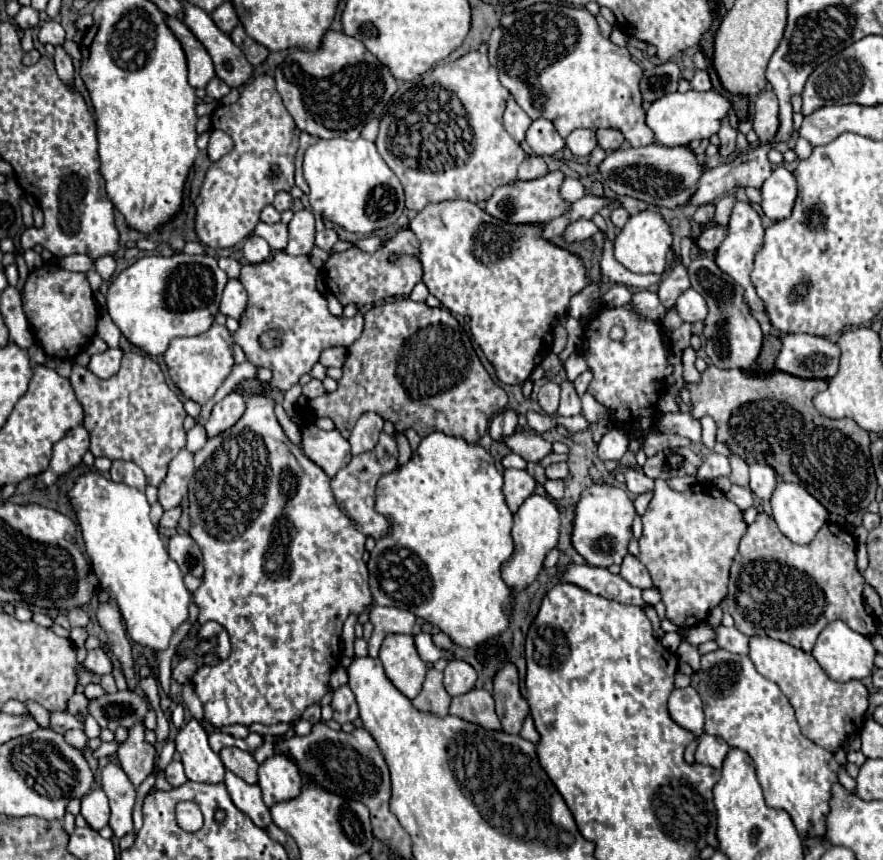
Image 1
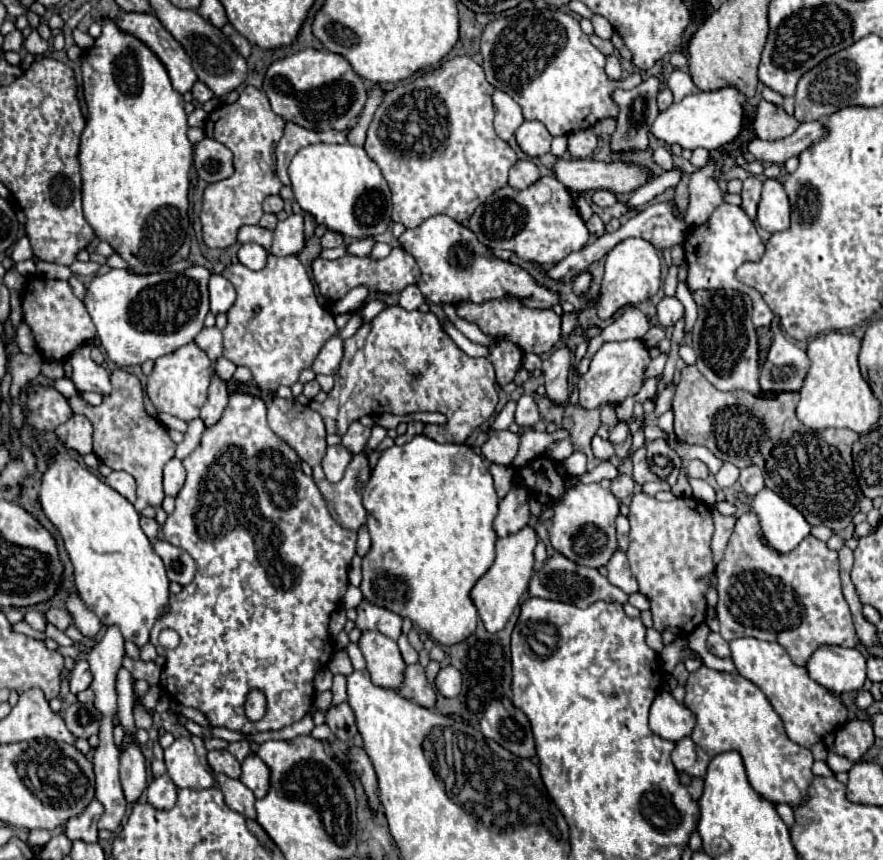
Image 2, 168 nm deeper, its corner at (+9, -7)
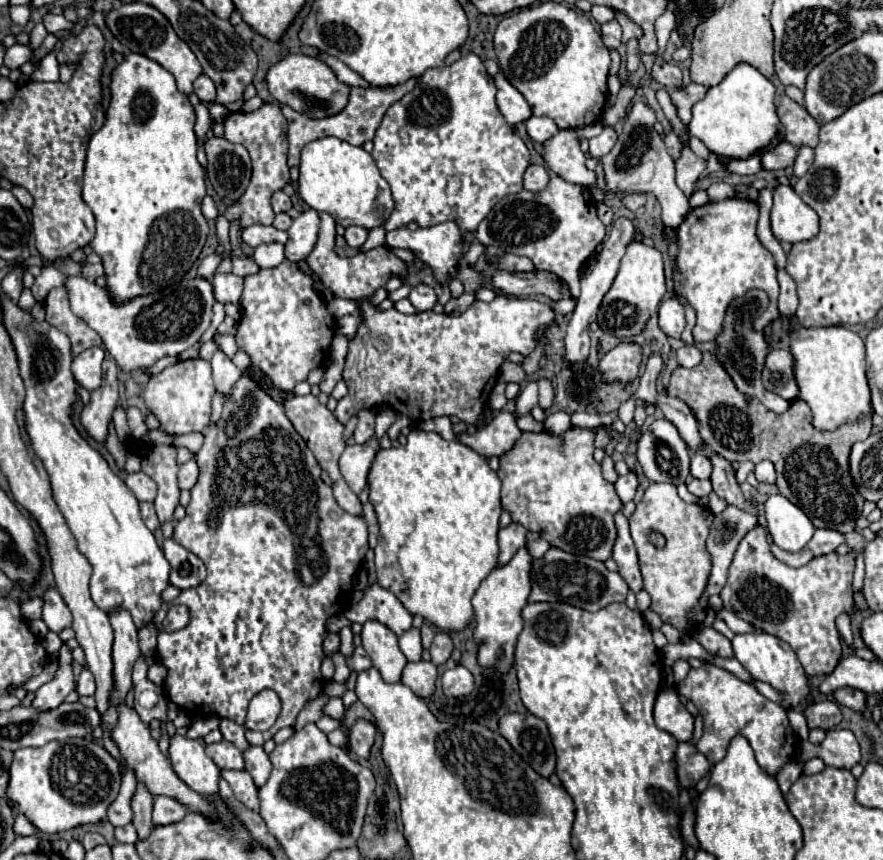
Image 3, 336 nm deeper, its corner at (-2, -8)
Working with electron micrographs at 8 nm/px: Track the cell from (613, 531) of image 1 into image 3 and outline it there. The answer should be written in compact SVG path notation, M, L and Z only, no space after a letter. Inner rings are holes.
M571 428L563 436L523 432L513 450L501 456L497 474L503 482L501 504L513 522L541 532L559 550L605 562L617 540L613 516L621 512L623 502L617 498L615 486L601 476L601 464L593 460L593 438L591 430L579 428Z

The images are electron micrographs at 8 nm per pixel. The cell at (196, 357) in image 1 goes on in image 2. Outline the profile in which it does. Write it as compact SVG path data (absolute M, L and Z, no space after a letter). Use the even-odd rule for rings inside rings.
M188 343L176 349L174 353L156 359L156 367L152 375L148 375L146 379L146 393L152 405L158 409L158 413L168 413L190 423L192 419L200 415L200 409L206 403L206 393L208 393L212 371L214 369L212 369L212 361L208 359L208 355L202 349L198 349L194 343Z

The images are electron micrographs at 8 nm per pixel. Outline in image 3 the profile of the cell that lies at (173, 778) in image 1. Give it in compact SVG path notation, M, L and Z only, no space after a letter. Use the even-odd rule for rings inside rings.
M157 796L155 798L155 806L153 806L153 822L157 826L161 826L161 824L173 824L173 822L179 822L187 812L189 812L187 806L183 806L175 798Z

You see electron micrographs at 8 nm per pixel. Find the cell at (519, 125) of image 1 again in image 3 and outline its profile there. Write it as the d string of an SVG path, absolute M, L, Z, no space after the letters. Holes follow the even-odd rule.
M501 74L495 76L495 86L497 86L497 106L501 114L505 116L505 122L515 128L521 122L527 122L531 118L531 108L523 94L513 88Z

